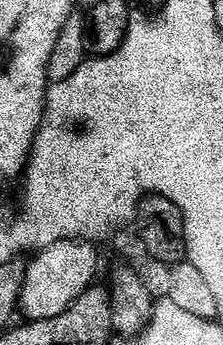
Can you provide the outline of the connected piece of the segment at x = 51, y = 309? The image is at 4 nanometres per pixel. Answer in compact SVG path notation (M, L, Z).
M66 239L49 249L38 252L30 260L25 273L24 287L20 291L18 310L27 321L45 321L49 317L58 317L65 313L81 293L96 282L95 274L99 271L99 255L95 252L96 244L82 239Z

